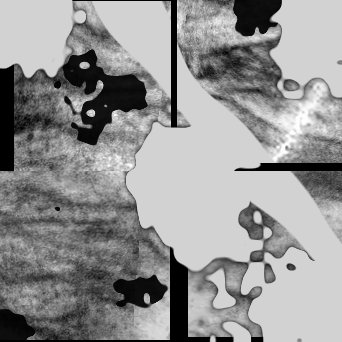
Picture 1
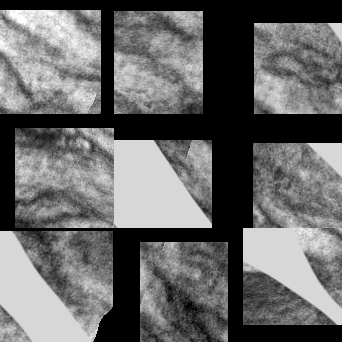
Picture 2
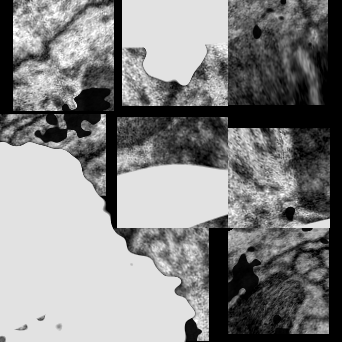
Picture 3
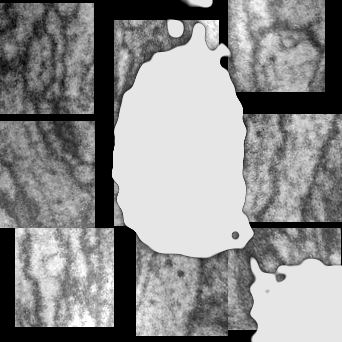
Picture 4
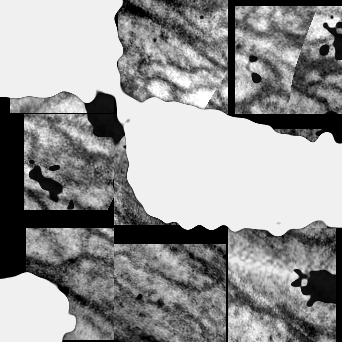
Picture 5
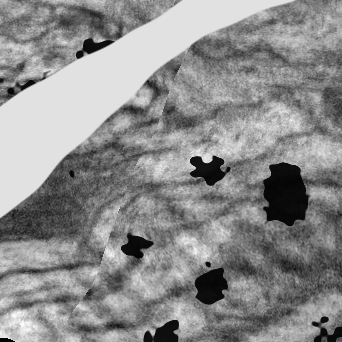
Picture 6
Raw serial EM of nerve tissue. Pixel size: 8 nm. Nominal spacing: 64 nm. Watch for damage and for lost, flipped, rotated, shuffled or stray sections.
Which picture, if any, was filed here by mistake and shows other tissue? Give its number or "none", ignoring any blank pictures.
3

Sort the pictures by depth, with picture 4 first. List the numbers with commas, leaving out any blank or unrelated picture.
4, 2, 6, 1, 5

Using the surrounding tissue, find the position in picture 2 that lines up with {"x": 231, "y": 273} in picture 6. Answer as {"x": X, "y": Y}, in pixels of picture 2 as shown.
{"x": 175, "y": 294}

